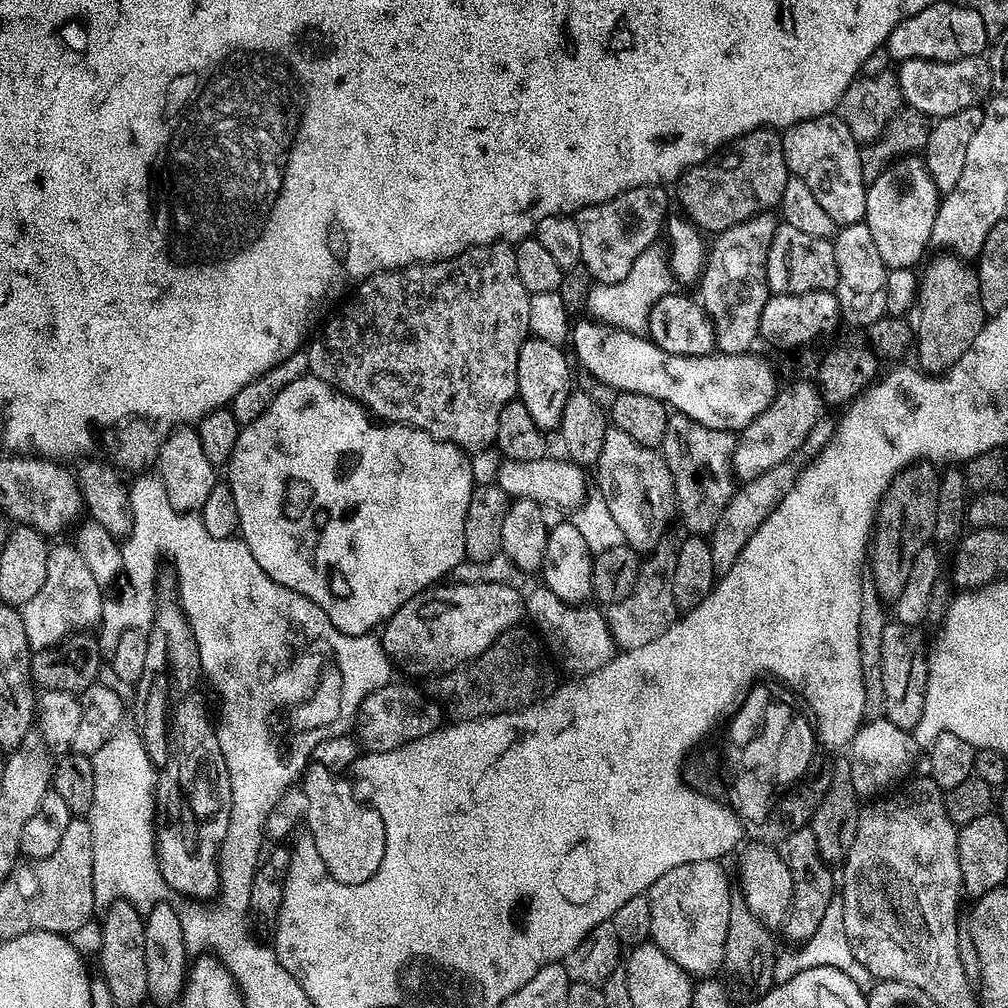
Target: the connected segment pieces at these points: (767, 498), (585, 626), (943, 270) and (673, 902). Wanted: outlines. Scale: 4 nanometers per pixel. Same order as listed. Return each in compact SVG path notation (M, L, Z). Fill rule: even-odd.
M792 460L782 462L762 474L758 474L753 480L743 481L737 487L736 492L730 498L726 510L722 510L722 518L718 518L718 526L707 537L710 546L710 562L714 564L717 577L724 576L734 562L738 562L738 554L746 550L746 542L754 538L754 530L766 522L766 518L790 494L798 475L798 468Z
M537 586L529 596L522 600L522 608L530 619L536 623L535 631L542 637L547 651L556 655L556 660L572 672L573 677L585 676L594 670L602 670L606 662L610 662L614 655L612 635L608 633L608 622L603 611L589 606L567 604L554 590ZM544 635L544 636L543 636ZM548 643L548 644L547 644ZM552 651L552 652L551 652Z
M950 254L930 260L918 280L916 354L918 352L918 362L923 369L946 370L973 344L984 325L986 313L981 304L976 272L971 265L966 266Z
M699 860L678 866L658 882L646 895L650 906L651 943L657 944L674 962L693 978L708 978L721 971L726 950L726 930L734 903L728 889L728 876L723 863Z

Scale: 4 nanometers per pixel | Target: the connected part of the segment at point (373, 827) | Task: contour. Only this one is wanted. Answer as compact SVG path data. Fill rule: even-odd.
M320 760L309 761L304 768L300 791L307 800L305 825L314 838L315 850L322 859L322 864L335 881L343 885L365 884L378 870L385 853L385 827L376 809L367 803L362 804L357 798L351 784L345 777L335 774Z

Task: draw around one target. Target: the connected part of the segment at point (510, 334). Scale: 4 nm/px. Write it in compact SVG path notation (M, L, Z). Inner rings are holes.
M508 242L479 244L477 248L467 248L462 254L452 256L448 260L434 260L430 264L410 264L407 268L393 268L386 272L376 272L373 276L359 281L358 287L351 293L351 296L352 301L332 321L329 319L323 325L325 328L320 340L313 339L307 345L309 373L329 384L331 388L338 389L343 396L348 396L351 400L356 401L377 421L389 424L407 424L409 428L417 428L434 438L457 444L459 448L463 448L469 454L475 454L479 448L489 447L491 449L496 443L498 414L502 414L502 406L517 399L518 354L524 343L530 338L528 331L530 294L526 290L526 286L522 286L522 278L518 278L515 247Z

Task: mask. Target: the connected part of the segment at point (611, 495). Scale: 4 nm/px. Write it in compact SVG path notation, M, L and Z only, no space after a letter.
M615 426L609 427L606 442L602 444L600 460L594 465L596 480L600 483L598 494L610 506L610 514L618 521L622 529L624 543L630 548L635 548L637 553L648 554L661 547L660 539L668 532L668 523L674 520L678 509L676 506L676 491L670 470L666 466L663 455L651 448L644 448L630 434Z

